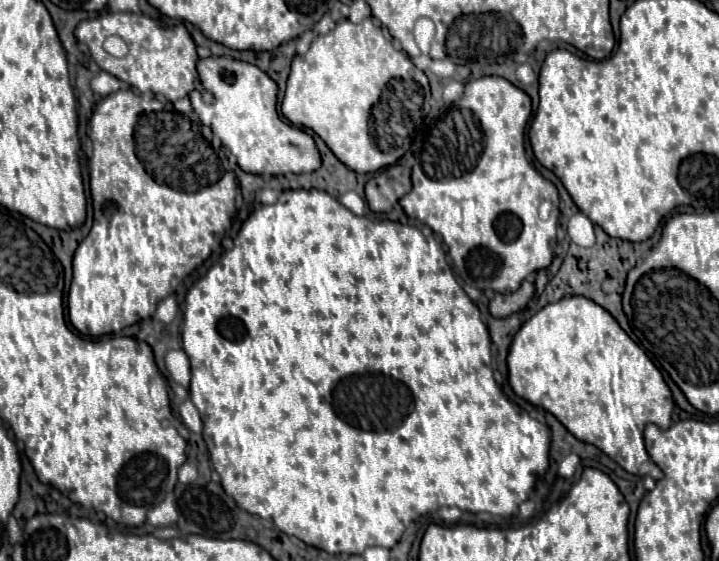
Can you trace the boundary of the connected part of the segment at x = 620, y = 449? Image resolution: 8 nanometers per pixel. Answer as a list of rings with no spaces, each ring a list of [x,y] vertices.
[[[563,297],[561,301],[549,303],[517,331],[507,355],[507,367],[513,391],[529,403],[553,413],[577,439],[599,447],[633,475],[663,477],[645,449],[643,429],[647,423],[655,423],[661,429],[671,425],[675,407],[673,393],[647,353],[619,327],[609,311],[601,309],[601,305],[587,297]]]

